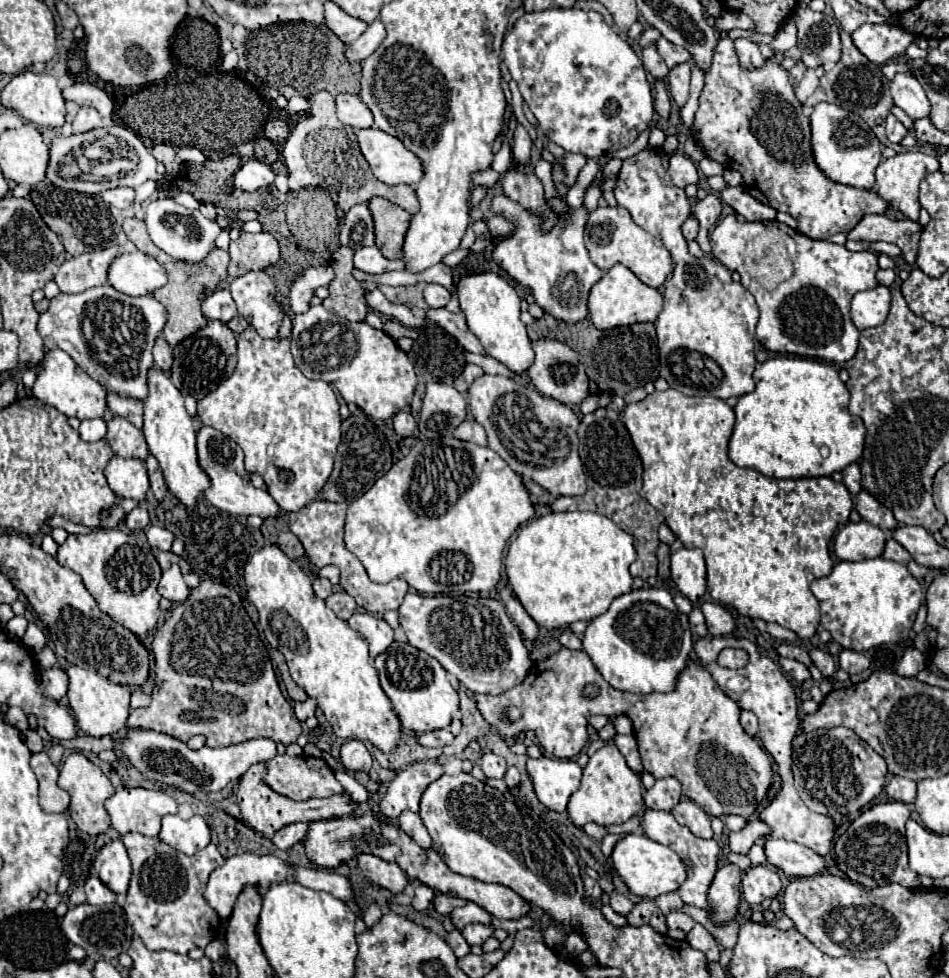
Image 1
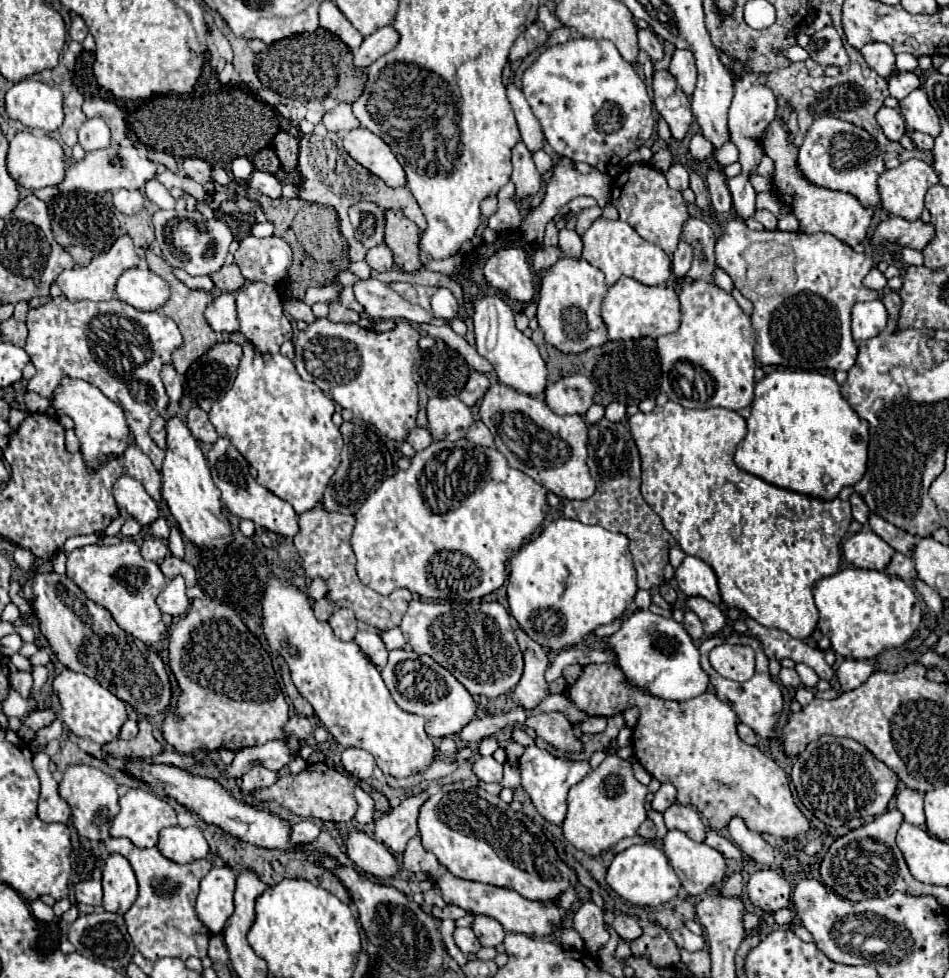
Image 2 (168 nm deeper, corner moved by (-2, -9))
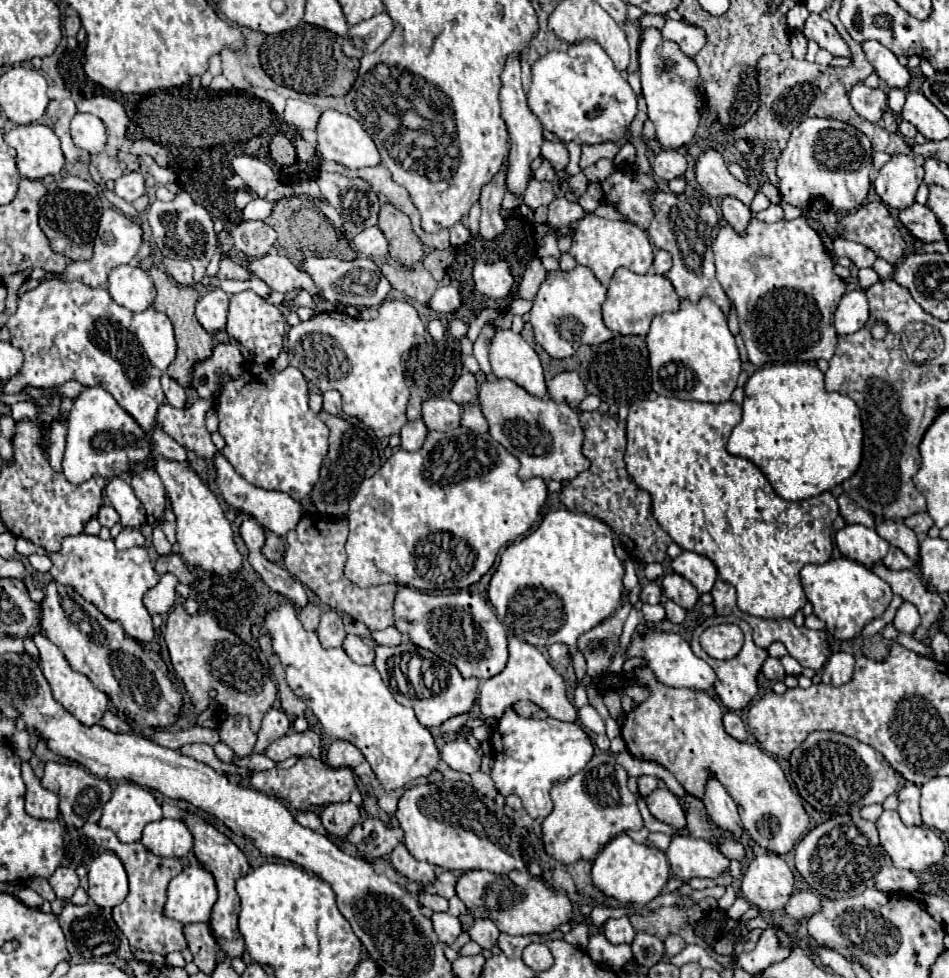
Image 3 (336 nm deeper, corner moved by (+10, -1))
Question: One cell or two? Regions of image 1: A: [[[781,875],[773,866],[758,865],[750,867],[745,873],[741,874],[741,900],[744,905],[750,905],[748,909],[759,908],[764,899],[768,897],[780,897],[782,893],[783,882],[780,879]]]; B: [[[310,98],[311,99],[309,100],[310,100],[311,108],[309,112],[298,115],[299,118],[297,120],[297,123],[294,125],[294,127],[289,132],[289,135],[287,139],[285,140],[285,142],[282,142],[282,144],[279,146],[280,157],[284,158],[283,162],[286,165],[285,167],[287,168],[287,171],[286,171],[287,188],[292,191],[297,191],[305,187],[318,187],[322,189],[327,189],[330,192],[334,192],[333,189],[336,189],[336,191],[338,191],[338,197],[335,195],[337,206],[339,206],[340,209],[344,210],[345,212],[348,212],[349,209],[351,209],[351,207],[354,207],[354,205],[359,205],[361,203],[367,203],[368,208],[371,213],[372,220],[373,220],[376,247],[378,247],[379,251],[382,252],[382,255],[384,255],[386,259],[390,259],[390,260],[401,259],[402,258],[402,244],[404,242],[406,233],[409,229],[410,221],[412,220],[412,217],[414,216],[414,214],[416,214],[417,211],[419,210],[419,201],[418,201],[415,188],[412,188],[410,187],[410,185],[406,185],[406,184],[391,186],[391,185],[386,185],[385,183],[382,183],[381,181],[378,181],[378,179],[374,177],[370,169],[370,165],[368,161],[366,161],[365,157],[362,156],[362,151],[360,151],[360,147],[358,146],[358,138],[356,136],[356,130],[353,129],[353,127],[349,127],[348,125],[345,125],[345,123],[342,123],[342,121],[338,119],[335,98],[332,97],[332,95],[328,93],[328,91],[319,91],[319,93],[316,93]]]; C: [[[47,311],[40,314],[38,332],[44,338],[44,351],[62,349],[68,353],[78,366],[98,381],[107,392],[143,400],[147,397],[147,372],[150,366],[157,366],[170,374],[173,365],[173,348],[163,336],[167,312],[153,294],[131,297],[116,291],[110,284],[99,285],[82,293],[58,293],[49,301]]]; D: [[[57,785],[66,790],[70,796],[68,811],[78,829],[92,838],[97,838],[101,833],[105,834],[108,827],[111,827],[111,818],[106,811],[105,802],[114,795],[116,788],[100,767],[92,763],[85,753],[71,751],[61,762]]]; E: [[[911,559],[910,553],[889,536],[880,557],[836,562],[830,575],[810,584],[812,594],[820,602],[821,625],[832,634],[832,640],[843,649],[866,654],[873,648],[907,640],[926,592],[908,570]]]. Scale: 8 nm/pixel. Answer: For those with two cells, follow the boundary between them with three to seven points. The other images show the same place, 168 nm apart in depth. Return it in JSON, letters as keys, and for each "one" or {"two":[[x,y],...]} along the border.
{"A":"one","B":{"two":[[367,203],[375,195],[382,196],[401,206],[412,216]]},"C":{"two":[[162,334],[155,340],[152,348],[152,359],[155,365]]},"D":"one","E":{"two":[[881,557],[894,560],[906,565]]}}

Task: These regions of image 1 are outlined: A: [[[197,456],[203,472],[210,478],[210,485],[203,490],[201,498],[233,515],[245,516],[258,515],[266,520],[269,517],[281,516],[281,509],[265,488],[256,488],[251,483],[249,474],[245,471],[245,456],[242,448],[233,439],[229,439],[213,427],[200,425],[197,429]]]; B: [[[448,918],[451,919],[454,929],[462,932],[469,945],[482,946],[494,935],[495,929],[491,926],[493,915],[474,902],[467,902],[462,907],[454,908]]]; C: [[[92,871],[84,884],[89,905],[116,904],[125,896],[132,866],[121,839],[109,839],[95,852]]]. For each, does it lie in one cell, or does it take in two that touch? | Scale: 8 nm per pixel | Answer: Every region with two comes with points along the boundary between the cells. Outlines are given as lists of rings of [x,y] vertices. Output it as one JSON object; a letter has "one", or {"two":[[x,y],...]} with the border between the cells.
{"A":"one","B":{"two":[[490,925],[471,923],[462,931]]},"C":{"two":[[92,872],[106,885],[120,898]]}}

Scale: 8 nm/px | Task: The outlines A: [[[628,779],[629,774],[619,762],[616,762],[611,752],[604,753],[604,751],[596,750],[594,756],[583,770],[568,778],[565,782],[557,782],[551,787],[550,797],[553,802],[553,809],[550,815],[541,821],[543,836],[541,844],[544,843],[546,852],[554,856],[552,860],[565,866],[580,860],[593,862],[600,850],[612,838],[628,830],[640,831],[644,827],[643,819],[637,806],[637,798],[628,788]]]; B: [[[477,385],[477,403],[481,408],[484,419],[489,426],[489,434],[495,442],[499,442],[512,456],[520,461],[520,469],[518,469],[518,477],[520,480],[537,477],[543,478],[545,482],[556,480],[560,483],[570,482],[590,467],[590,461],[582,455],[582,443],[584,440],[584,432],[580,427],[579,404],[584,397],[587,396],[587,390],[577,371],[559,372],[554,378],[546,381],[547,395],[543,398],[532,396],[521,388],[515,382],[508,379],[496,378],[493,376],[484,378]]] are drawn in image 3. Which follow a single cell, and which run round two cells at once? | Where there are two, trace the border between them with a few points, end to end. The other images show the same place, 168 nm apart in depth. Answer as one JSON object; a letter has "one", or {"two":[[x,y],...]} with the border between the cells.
{"A":"one","B":{"two":[[547,395],[555,401],[567,403],[576,410]]}}

